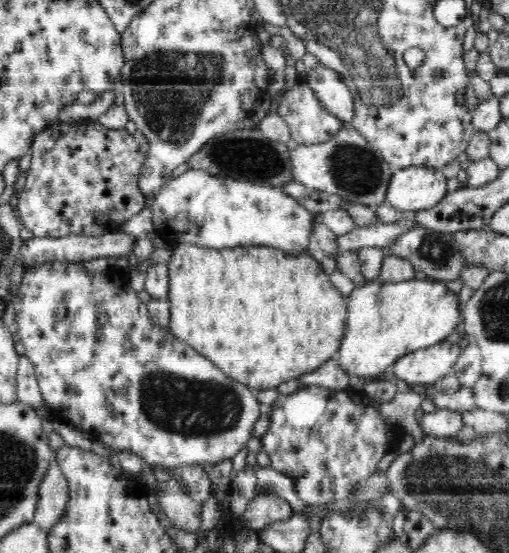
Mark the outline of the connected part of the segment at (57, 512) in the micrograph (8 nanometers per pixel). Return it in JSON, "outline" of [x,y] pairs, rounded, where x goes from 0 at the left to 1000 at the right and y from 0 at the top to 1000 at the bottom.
{"outline":[[[102,832],[86,868],[79,872],[75,911],[71,911],[65,944],[81,958],[94,962],[126,933],[136,901],[134,866],[130,866],[110,834]]]}

